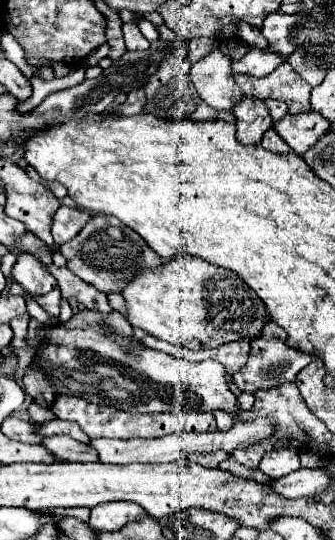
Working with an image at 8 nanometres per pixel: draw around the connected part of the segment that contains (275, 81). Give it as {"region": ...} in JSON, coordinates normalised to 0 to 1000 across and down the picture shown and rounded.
{"region":[[[839,117],[797,143],[761,144],[746,139],[701,139],[713,165],[731,180],[773,183],[839,183],[857,191],[863,209],[910,209],[922,206],[922,169],[928,161],[860,119]]]}

